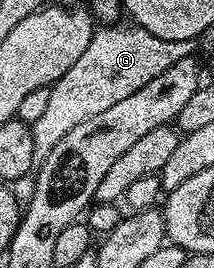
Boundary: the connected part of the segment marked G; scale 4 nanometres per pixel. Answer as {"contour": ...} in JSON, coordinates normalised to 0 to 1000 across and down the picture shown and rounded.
{"contour":[[[472,93],[439,112],[425,138],[425,168],[388,183],[369,228],[276,287],[276,302],[229,328],[238,366],[220,373],[210,418],[164,451],[154,478],[154,522],[178,582],[206,586],[350,481],[407,437],[449,437],[519,392],[579,377],[710,302],[743,287],[776,257],[799,257],[818,228],[855,228],[855,213],[902,205],[911,183],[907,149],[780,153],[762,138],[724,138],[687,123],[687,108],[636,93],[565,101],[570,93]]]}

